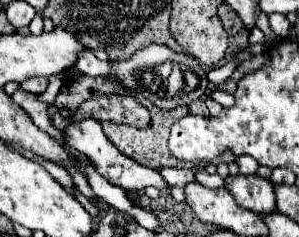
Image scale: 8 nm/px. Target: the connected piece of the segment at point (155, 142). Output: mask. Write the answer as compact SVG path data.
M148 103L148 111L150 111L152 119L150 119L150 123L148 123L146 129L134 129L130 125L116 125L116 123L110 123L110 121L108 123L102 123L102 127L104 127L104 135L120 149L122 155L132 157L140 165L146 165L146 167L152 167L152 169L160 169L164 165L170 165L170 161L172 161L172 157L168 153L170 125L178 117L182 117L182 115L186 115L190 111L188 111L188 107L178 107L176 111L162 111L162 109L154 107L152 103Z

